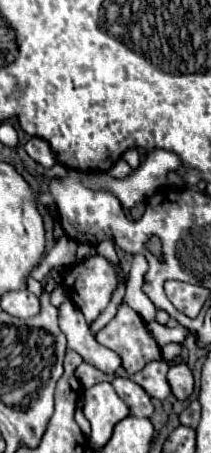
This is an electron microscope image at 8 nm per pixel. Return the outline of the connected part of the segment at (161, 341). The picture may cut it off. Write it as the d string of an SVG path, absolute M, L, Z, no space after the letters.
M153 322L153 328L147 326L147 330L155 336L155 342L157 342L159 346L165 346L165 344L169 344L169 342L183 342L185 336L191 334L191 332L189 332L187 328L183 328L183 326L167 328L167 326L161 326L161 324L157 324L157 322Z

